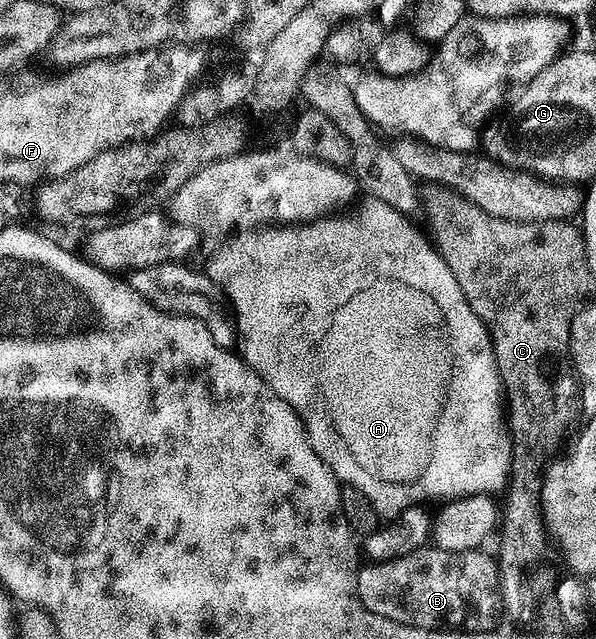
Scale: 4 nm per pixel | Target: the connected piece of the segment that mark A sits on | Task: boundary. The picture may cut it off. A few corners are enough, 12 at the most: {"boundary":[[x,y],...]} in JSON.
{"boundary":[[241,232],[241,357],[384,519],[511,477],[487,323],[430,237]]}

